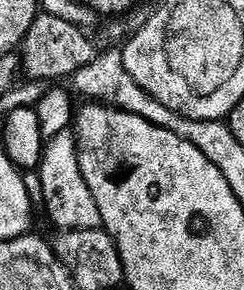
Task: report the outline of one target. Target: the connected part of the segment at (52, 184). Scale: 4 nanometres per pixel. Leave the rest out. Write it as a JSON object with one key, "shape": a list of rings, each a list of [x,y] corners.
{"shape":[[[67,130],[47,139],[37,172],[42,184],[41,201],[43,205],[46,204],[46,210],[57,229],[66,231],[102,228],[100,208],[80,173],[78,144],[73,131]]]}

